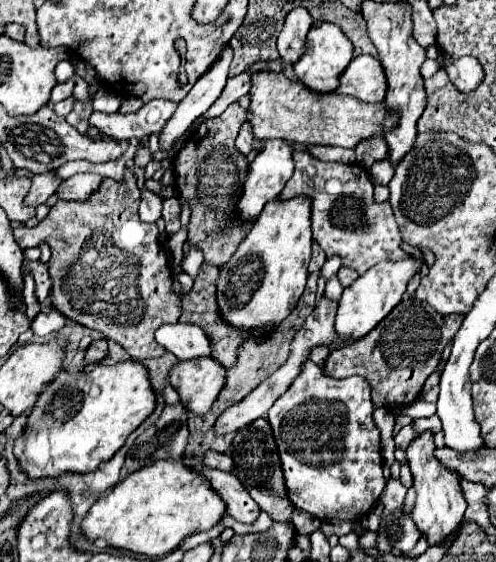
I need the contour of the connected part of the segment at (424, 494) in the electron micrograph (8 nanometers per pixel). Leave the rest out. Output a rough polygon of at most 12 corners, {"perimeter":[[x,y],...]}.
{"perimeter":[[431,432],[407,448],[429,546],[457,534],[467,502],[459,474],[433,456]]}

